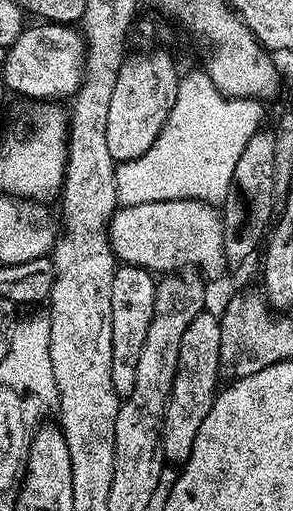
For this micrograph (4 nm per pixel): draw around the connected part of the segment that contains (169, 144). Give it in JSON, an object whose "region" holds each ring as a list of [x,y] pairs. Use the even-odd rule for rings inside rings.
{"region":[[[203,70],[189,72],[177,81],[175,106],[167,114],[167,122],[155,138],[151,150],[134,160],[117,164],[117,203],[142,204],[143,202],[163,202],[164,200],[204,200],[205,203],[221,206],[228,201],[229,190],[233,187],[235,165],[243,146],[251,142],[253,135],[262,127],[266,105],[260,100],[234,100],[225,96],[211,82]]]}

